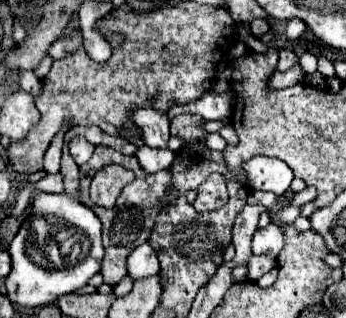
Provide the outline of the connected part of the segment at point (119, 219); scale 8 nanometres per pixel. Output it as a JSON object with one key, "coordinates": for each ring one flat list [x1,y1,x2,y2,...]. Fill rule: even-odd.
{"coordinates":[[95,147,95,153,91,157,91,161,87,161,85,165,81,165,81,203,87,205,89,209,93,209,93,213,101,219,103,223,103,247,105,247,105,257,103,257,103,265,101,265,101,273,103,273,103,279,105,283,119,283,125,275,127,275,127,257,129,253,145,243,153,231,153,225,155,225,155,219,157,215,171,203,175,201,175,189,173,187,173,175,169,169,163,169,163,171,157,171,157,173,147,173,137,157,127,157,127,155,121,155,117,153,115,149,111,147],[109,163,117,163,117,165,125,165,127,169,131,169,137,179,129,185,129,189,125,189,119,199,117,199,117,205,113,209,105,209,105,207,95,207,91,205,91,199,89,199,89,183,95,175,95,171,99,171,103,165,109,165]]}

